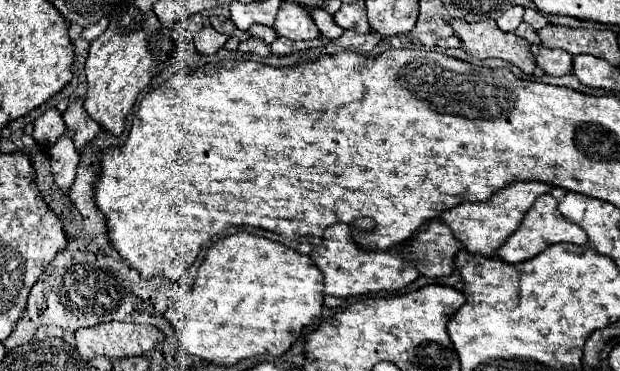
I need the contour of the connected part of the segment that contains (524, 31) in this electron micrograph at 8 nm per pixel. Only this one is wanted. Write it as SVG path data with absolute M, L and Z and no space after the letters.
M520 23L520 27L514 31L518 37L522 37L522 39L526 39L528 43L540 43L540 39L538 39L538 33L528 25L528 23Z

